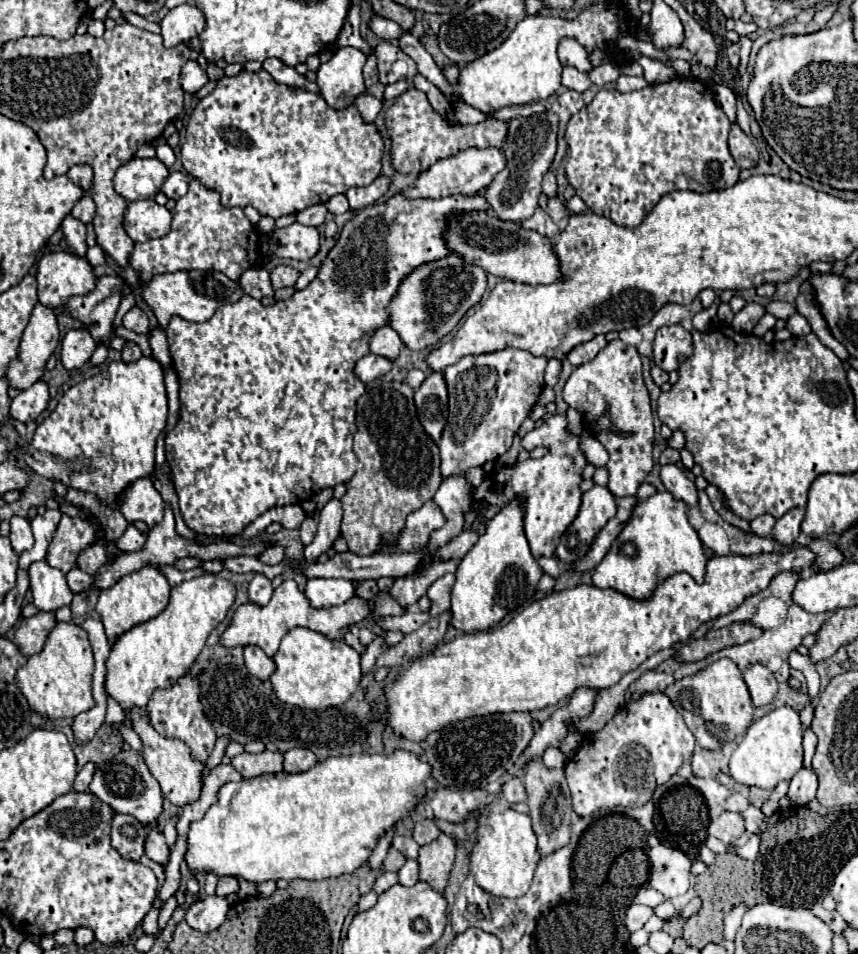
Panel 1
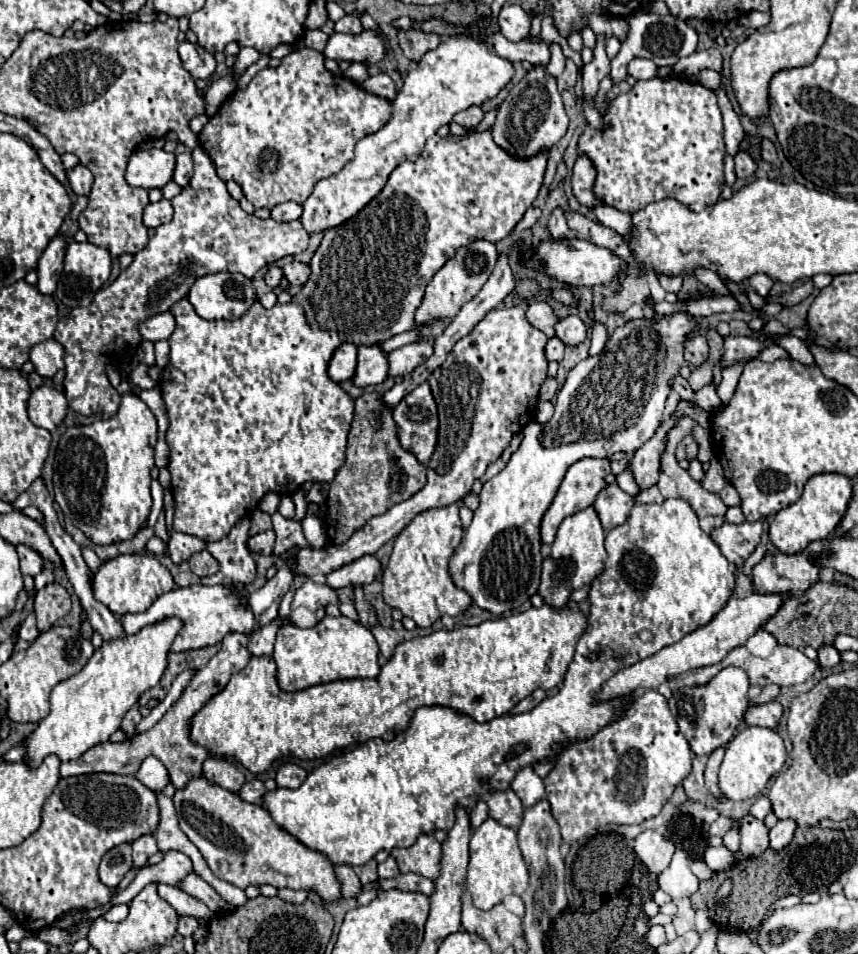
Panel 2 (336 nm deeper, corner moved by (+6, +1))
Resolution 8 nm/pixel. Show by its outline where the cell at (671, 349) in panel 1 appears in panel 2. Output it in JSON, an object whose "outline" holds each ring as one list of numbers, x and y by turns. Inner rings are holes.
{"outline":[[700,334,690,338,688,344,686,344,686,350,684,350,684,356,694,368,704,364,708,360,708,342,706,342,706,338,700,336]]}

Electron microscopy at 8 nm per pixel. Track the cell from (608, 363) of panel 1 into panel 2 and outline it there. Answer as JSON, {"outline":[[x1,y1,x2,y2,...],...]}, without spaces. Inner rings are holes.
{"outline":[[610,484,608,488,604,488,594,502,594,510,606,532,616,526,622,526,622,522,626,522,626,518,630,516,632,506,634,498,622,492,618,484]]}

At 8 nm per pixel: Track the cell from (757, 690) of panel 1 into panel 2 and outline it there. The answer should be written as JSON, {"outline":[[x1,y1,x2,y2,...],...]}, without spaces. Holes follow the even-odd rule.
{"outline":[[768,702,760,706,748,708,744,720,748,726,760,726,760,728,776,728,782,718,782,704,780,702]]}

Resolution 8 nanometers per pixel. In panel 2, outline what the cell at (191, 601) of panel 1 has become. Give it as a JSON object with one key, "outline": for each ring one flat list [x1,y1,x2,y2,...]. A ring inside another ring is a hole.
{"outline":[[166,618,158,624,144,626,134,636,104,642,76,676,58,682,52,688,50,714,42,718,38,728,24,740,24,762,36,770,50,754,56,754,62,762,66,762,80,758,92,746,106,742,120,728,124,714,138,696,156,686,162,678,168,650,180,628,182,622,178,618]]}

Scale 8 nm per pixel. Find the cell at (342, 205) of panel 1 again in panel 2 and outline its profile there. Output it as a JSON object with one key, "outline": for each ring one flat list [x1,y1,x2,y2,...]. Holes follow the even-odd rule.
{"outline":[[196,146,192,150,194,158,194,176,190,184,172,198,174,206,174,218,168,224,162,224,158,228,148,230,148,244,134,256,132,264,122,270,122,274,106,288,102,288,90,306,84,308,74,308,68,316,64,316,54,332,54,340,62,344,64,348,64,362,66,362,66,378,64,378,64,396,70,404,70,408,82,416,92,416,96,412,102,414,102,418,112,418,118,412,120,406,120,394,118,390,110,384,106,366,122,360,124,356,130,356,136,346,142,342,138,334,138,326,146,322,148,318,168,312,170,306,178,300,182,300,196,278,206,276,206,274,216,274,216,272,238,272,244,274,246,278,252,278,260,268,274,264,276,260,288,256,288,254,302,254,308,246,308,232,298,220,292,222,276,222,272,218,256,218,254,214,246,214,240,208,240,202,234,200,228,190,226,182,218,178,216,166,210,160,210,156,202,150,202,146]]}

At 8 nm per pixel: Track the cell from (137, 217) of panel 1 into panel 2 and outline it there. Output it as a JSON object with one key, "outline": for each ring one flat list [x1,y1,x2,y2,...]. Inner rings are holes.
{"outline":[[162,198,160,202,156,204,148,204,146,210,144,210,144,226,146,228,156,228,156,226,162,226,166,222,172,220,172,204,170,200]]}

